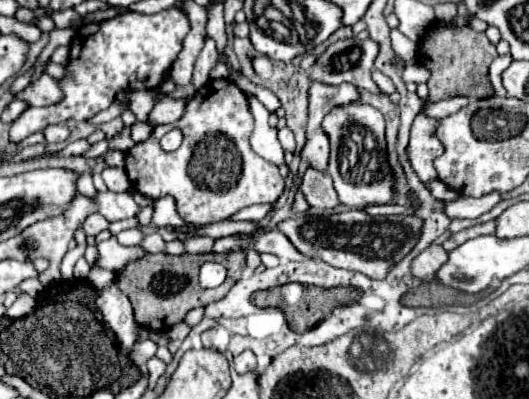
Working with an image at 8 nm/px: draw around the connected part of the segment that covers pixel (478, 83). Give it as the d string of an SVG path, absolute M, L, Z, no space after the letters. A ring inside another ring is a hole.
M433 22L421 38L419 62L431 70L429 78L429 100L439 102L451 96L467 98L489 98L493 96L493 86L489 82L489 64L497 58L495 46L485 34L471 30L469 26L447 26L443 22Z

